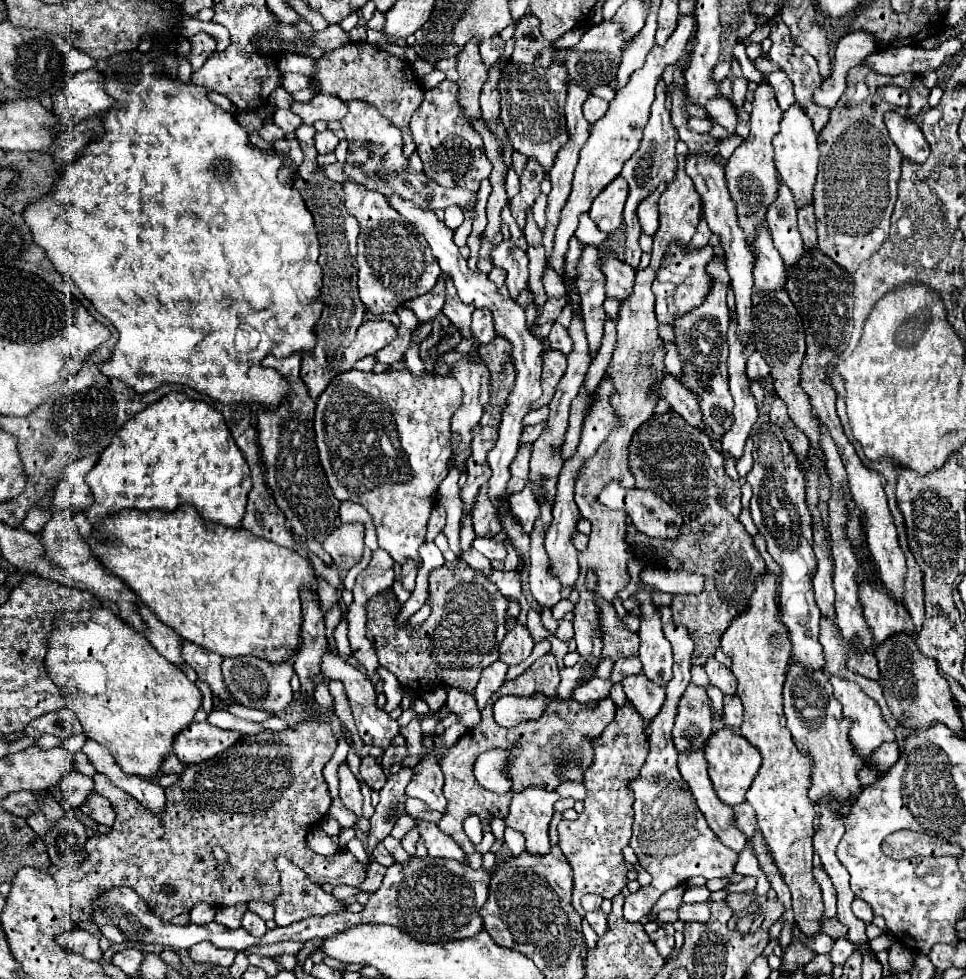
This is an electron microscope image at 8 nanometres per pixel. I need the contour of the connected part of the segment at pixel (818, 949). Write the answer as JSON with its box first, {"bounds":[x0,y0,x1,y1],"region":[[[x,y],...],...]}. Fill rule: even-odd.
{"bounds":[793,926,835,954],"region":[[[795,926],[793,934],[799,940],[801,940],[805,945],[812,949],[816,954],[827,954],[831,951],[835,940],[830,938],[824,933],[819,933],[816,938],[807,938],[799,929]]]}

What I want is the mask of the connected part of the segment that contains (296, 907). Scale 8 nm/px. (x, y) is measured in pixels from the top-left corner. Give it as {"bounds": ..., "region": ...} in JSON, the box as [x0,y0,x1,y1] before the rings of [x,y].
{"bounds":[274,859,346,925],"region":[[[278,859],[281,894],[274,899],[276,925],[290,925],[314,915],[344,913],[346,905],[334,895],[322,891],[320,885],[312,883],[306,873],[294,867],[288,859]]]}

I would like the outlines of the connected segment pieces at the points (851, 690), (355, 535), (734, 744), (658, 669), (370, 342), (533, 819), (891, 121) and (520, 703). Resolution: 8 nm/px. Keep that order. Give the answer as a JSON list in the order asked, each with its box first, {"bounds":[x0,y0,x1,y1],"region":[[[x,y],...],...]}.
[{"bounds":[830,679,896,757],"region":[[[830,679],[830,681],[832,681],[832,687],[834,687],[834,697],[842,703],[844,717],[850,717],[854,721],[852,731],[850,731],[850,743],[854,745],[856,755],[870,757],[872,751],[876,749],[876,745],[882,745],[884,741],[894,741],[896,739],[894,731],[884,721],[878,703],[874,703],[874,699],[870,699],[856,683],[850,683],[846,679]]]},{"bounds":[322,521,366,571],"region":[[[358,521],[342,523],[332,531],[332,535],[322,543],[322,547],[332,555],[334,563],[340,569],[348,571],[362,561],[364,533],[366,533],[364,523],[358,523]]]},{"bounds":[704,727,762,807],"region":[[[724,727],[710,735],[710,739],[704,745],[704,753],[708,759],[708,775],[714,783],[716,795],[730,807],[746,801],[746,791],[750,789],[750,783],[754,781],[754,775],[758,773],[758,767],[762,763],[760,751],[754,745],[750,745],[738,731]]]},{"bounds":[632,581,672,685],"region":[[[640,581],[638,591],[632,595],[642,609],[642,623],[638,631],[638,657],[644,665],[644,675],[658,685],[666,685],[672,679],[672,647],[662,633],[660,611],[652,599],[654,593],[656,589],[652,585]]]},{"bounds":[334,319,396,371],"region":[[[382,319],[364,321],[358,327],[356,339],[344,351],[340,363],[334,363],[334,369],[338,369],[338,371],[352,369],[358,359],[362,359],[366,355],[374,355],[376,351],[390,345],[394,339],[396,339],[396,327],[390,321],[382,321]]]},{"bounds":[506,787,558,855],"region":[[[526,787],[512,795],[506,825],[526,837],[526,851],[532,855],[546,855],[550,851],[548,825],[554,813],[558,793],[542,787]]]},{"bounds":[886,111,928,163],"region":[[[894,111],[886,113],[886,129],[890,133],[890,139],[906,159],[914,163],[924,163],[928,159],[928,141],[924,139],[920,127],[912,119],[902,117]]]},{"bounds":[494,693,552,728],"region":[[[534,693],[530,697],[502,695],[494,703],[494,717],[500,726],[510,728],[524,721],[540,719],[550,703],[552,699],[544,693]]]}]

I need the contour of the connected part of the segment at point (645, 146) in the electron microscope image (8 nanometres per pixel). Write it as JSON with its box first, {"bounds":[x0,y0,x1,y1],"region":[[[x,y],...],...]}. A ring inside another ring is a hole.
{"bounds":[620,79,680,267],"region":[[[660,79],[656,99],[652,103],[652,113],[650,113],[650,119],[648,119],[648,123],[644,127],[644,137],[640,141],[640,147],[634,153],[634,157],[624,165],[624,169],[620,173],[626,179],[628,187],[630,187],[628,201],[626,201],[626,207],[624,207],[624,223],[628,227],[624,261],[630,267],[638,267],[640,255],[642,255],[642,249],[638,245],[640,227],[638,227],[638,219],[636,219],[636,207],[638,207],[640,199],[644,199],[644,195],[650,195],[660,183],[670,183],[674,179],[674,175],[676,175],[676,151],[674,151],[674,147],[680,141],[680,137],[678,137],[676,127],[670,121],[670,111],[664,105],[664,97],[666,97],[666,83],[664,83],[664,79]]]}

